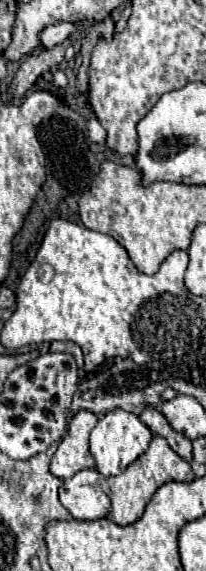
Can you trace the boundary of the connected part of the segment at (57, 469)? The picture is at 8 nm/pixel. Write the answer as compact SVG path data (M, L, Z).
M79 411L61 439L53 459L51 459L51 473L59 479L69 479L81 469L95 467L95 459L89 451L89 433L97 423L97 415L91 411Z

